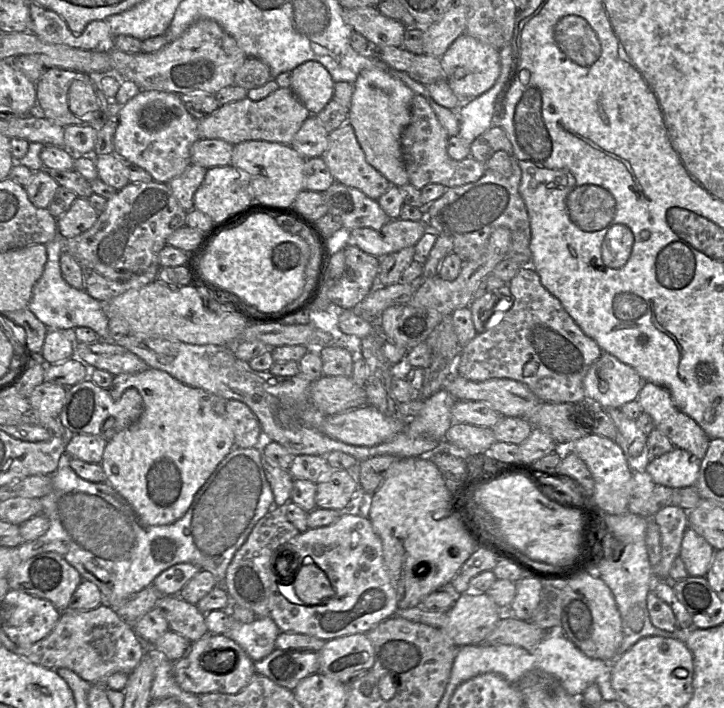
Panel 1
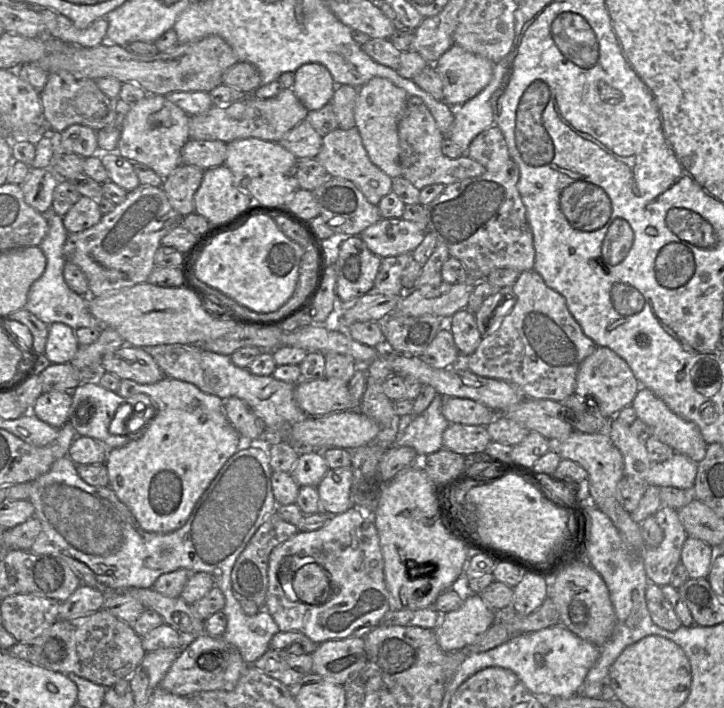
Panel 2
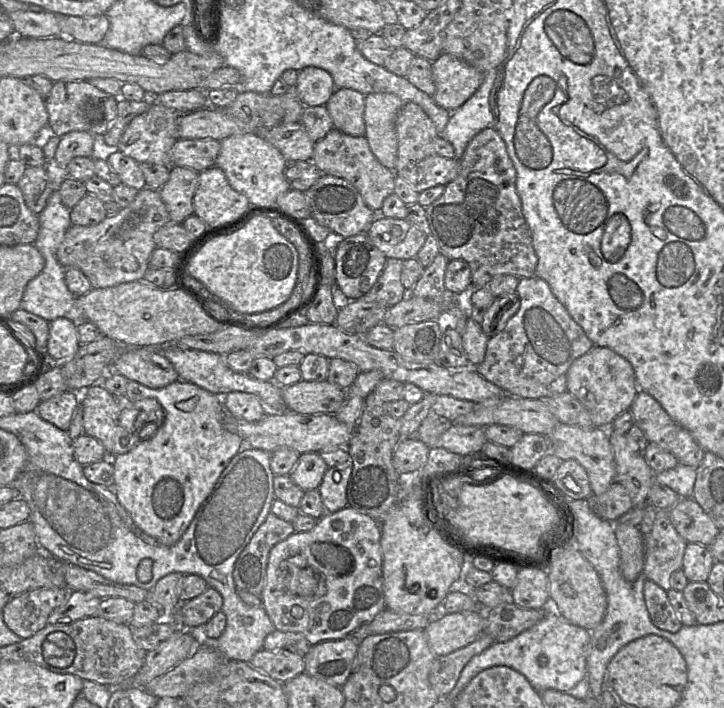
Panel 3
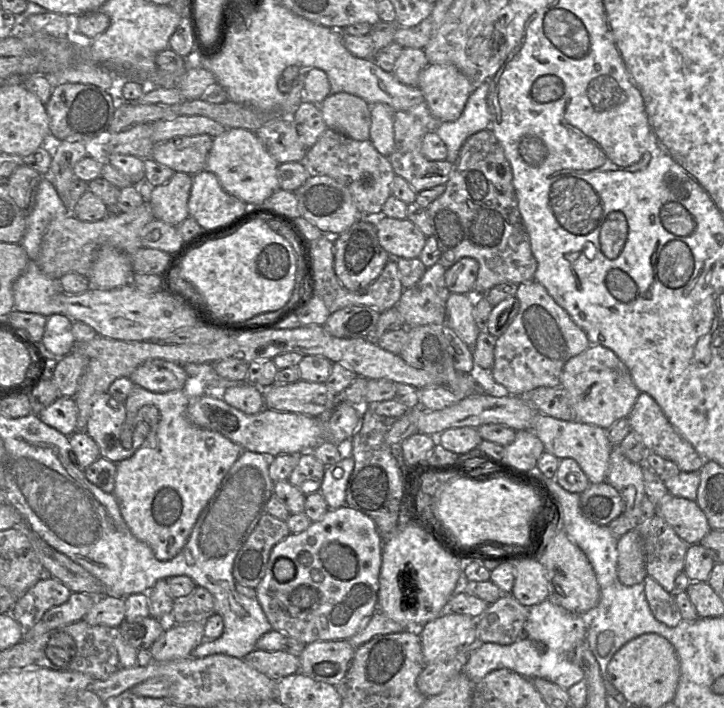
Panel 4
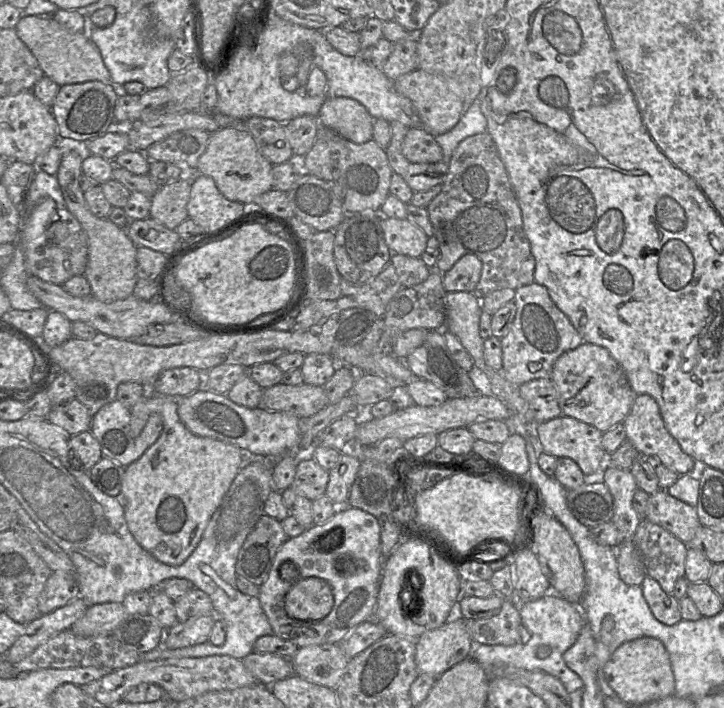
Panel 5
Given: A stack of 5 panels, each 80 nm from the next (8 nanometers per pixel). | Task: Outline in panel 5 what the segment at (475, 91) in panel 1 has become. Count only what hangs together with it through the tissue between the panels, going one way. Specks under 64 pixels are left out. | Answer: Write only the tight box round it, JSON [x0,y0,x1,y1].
[393,69,466,136]

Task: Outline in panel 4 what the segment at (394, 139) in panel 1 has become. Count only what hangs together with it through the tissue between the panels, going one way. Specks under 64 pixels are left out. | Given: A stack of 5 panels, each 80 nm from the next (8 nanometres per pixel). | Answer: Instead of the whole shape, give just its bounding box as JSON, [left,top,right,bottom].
[370,103,394,157]

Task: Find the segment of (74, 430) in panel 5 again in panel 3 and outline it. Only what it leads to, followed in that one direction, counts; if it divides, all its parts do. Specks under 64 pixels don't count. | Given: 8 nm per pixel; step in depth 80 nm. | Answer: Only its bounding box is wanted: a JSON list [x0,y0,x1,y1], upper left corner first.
[36,391,79,431]

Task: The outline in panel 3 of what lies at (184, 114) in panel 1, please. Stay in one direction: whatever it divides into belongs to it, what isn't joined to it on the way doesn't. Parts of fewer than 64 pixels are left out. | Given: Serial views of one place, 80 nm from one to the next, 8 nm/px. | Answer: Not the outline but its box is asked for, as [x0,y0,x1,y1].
[116,103,185,166]

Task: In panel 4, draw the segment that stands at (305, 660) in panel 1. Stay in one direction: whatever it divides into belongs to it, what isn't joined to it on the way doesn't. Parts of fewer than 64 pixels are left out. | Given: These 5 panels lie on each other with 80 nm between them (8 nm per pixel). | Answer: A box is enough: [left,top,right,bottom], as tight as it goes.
[243,649,300,681]

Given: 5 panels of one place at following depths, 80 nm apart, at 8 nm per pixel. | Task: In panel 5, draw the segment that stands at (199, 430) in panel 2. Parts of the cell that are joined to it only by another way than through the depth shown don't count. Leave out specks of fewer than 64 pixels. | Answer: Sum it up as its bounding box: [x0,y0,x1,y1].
[120,387,245,566]

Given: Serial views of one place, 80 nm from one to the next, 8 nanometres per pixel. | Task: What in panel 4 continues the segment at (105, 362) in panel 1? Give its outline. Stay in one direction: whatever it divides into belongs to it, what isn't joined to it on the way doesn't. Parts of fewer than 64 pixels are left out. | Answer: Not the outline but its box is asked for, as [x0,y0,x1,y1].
[129,359,188,393]

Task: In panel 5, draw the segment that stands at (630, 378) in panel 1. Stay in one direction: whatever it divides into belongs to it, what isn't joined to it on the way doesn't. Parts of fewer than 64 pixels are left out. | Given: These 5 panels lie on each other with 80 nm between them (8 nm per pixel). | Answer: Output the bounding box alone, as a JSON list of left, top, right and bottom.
[551,342,638,433]

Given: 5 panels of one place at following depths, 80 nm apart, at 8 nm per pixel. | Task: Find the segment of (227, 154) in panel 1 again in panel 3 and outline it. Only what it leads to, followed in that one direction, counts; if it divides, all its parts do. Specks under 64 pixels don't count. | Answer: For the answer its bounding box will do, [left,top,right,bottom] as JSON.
[171,139,221,172]

